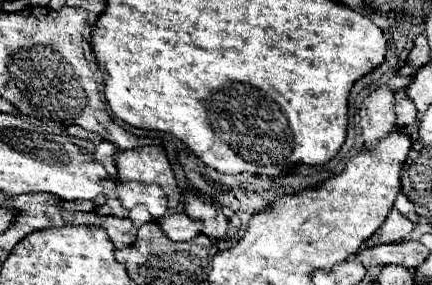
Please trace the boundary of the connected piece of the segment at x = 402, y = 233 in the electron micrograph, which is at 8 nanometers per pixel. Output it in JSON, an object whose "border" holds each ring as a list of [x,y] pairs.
{"border":[[[391,209],[387,219],[383,221],[383,225],[369,237],[369,241],[363,243],[363,247],[375,247],[375,245],[383,245],[383,243],[403,241],[411,235],[411,229],[413,229],[413,223],[407,217],[403,217],[397,209]]]}

